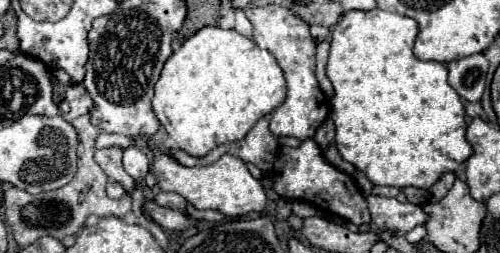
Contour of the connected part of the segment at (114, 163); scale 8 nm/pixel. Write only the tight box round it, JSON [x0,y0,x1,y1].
[95,149,135,191]

